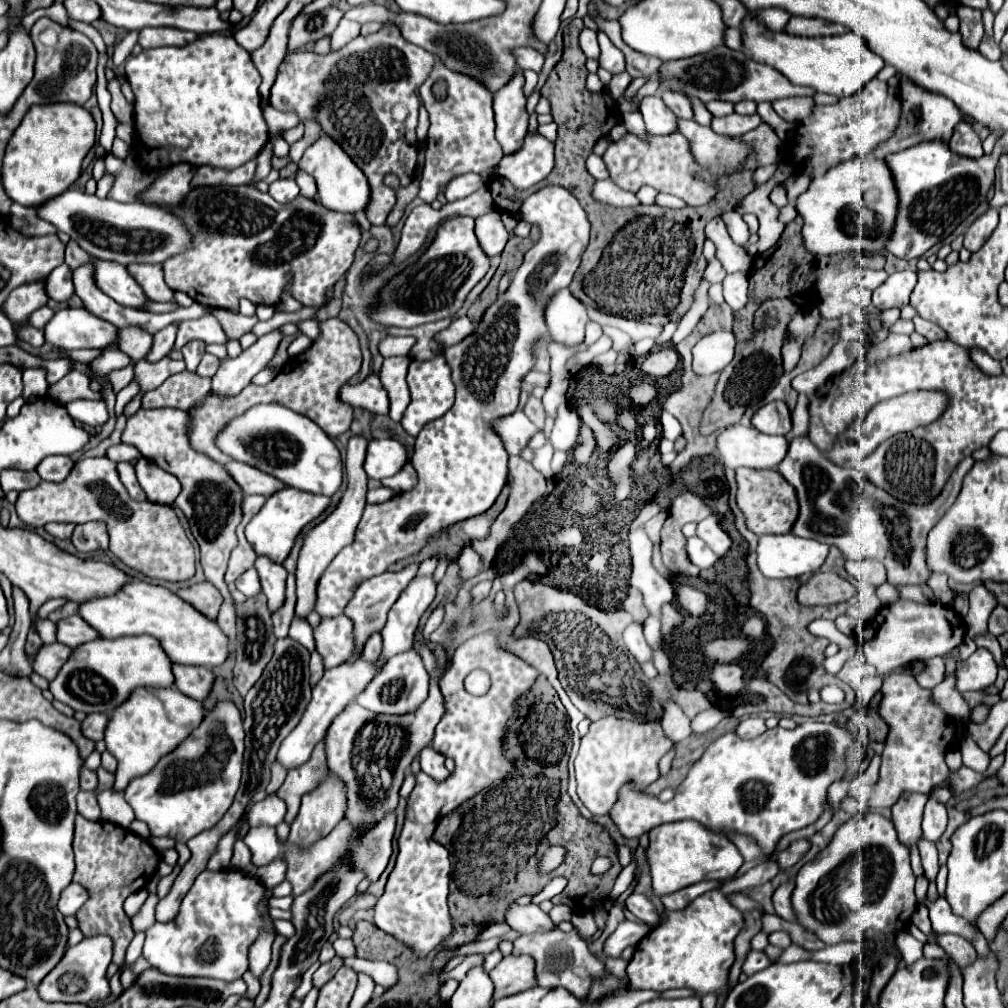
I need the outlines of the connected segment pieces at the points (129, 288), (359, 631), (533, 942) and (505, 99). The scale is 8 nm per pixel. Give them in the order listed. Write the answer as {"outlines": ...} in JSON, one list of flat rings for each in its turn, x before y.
{"outlines":[[[98,261,96,265,96,283,98,287,110,295,116,303,132,309,144,309,144,305,150,301,142,287,130,277,126,267,120,267,118,263]],[[410,565,406,567,404,571,398,571,398,573,382,573,382,575,376,575,372,579,366,579,354,593,354,597,350,599,350,603,346,605,346,617,350,617,354,621,354,635,356,635,356,645,358,645,358,655,354,659,348,659,348,661,356,661,360,657,360,651,362,651,362,645,364,641,368,639,370,633,374,631,380,631,386,623,386,615,390,611,390,607,396,603,396,599,400,597,400,593,404,591,404,587,414,579,416,575,416,569,418,565]],[[554,929,548,933,522,935,514,941,512,953,514,955,526,953,536,959,536,981,540,987,564,987,580,999,588,995,588,987,592,987,592,979,596,979,596,975,608,975,604,961,588,951,586,941,580,937,576,929,572,929,570,933]],[[522,69,512,75,510,83,506,83,500,91,494,95,494,113,496,113,496,139,500,141,504,153,514,153,524,139,524,133,528,129,528,111,526,111,526,95,524,95,524,75]]]}

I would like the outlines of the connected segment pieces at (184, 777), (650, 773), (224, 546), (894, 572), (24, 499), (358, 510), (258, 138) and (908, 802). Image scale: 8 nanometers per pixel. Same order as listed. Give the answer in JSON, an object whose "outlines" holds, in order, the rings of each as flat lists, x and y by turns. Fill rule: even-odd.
{"outlines":[[[230,701,218,703,216,709,206,715,200,727,176,751,162,757,160,763,150,773,130,781,130,785,126,787,126,801,134,809,136,819,144,821,154,837,170,835,176,837,176,841,186,843,194,835,214,827,232,805,240,785,242,755,244,755,244,729,242,729,240,711]],[[608,715,592,722,588,735,581,739,574,761,580,799,592,815,606,815,612,809,622,783,634,781,640,787,646,787,660,777,658,763,672,745,672,739,662,729,662,719,628,721,618,715]],[[141,408,127,420,122,441,136,445,146,459,154,461,160,469,180,479,182,493,176,497,174,505,186,515,190,531,200,545,200,563,206,579,220,589,222,597,226,597,230,593,224,583,224,573,230,553,236,547,236,527,240,525,242,519,244,491,240,491,240,485,232,479,232,475,228,475,228,471,224,471,224,465,216,463,204,453,194,451,188,437,188,423,190,423,189,414,180,409]],[[798,435,790,441,790,449,778,471,790,485,796,487,800,501,800,515,792,527,792,533,806,539,816,539,820,543,838,545,846,559,872,557,886,565,888,583,926,583,930,577,924,543,928,531,946,515,948,507,958,497,964,475,972,469,974,459,964,459,952,477,948,479,944,491,928,505,900,503,886,491,872,485,864,473,832,463,808,435]],[[106,455,80,459,64,483,42,481,38,487,22,491,16,501,16,511,28,527,42,527,50,521,74,525,104,521,110,535,110,553,128,567,166,581,186,581,194,575,194,549,174,509,150,501,134,501,118,477,116,463]],[[354,435,350,437,348,443,348,453,346,453,346,477,348,477,348,489,342,497,342,501,338,503,338,507,334,509,332,515,328,515,322,523,318,523,316,527,312,527,312,531,304,537,304,547,300,551,300,559,298,559,298,569,296,569,296,595,298,595,298,603,296,603,296,615,300,619,306,619,310,611,314,611,316,607,316,583,320,579,320,575,324,573,324,569,332,563,332,559,338,555,338,551,352,543,354,539,354,531,356,525,362,517,364,505,366,505,366,473,364,473,364,455,366,455,366,447,368,447,368,439,364,435]],[[208,33,208,35,200,35,196,41,184,45,184,47,158,47,158,49,140,51,138,55,126,59,126,73,124,75,130,81,132,91,136,95,136,101,134,101,134,119,136,119,136,135,138,135,138,163,144,169,148,169,148,171,170,167,170,165,176,165,176,163,190,163,194,167,212,165,212,167,234,169,234,167,240,167,242,163,250,161,252,157,256,157,258,151,268,141,268,127,266,127,266,121,262,117,260,95,258,95,260,75,258,75,258,71,256,71,256,67,252,63,250,53,244,51,244,47,240,47,232,35,226,35,226,33]],[[904,793,894,805,892,805,892,821,898,833,900,843,904,843,908,849,918,845,922,835,922,811,928,797,920,793]]]}

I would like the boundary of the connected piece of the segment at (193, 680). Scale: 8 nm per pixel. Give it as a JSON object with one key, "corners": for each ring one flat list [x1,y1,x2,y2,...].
{"corners":[[174,665,172,667,176,677,176,689,192,699,204,701,214,685,214,673,208,667,188,667,188,665]]}

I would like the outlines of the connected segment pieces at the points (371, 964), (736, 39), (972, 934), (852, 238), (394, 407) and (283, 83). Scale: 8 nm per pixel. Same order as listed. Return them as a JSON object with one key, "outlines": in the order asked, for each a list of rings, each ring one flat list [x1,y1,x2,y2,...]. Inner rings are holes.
{"outlines":[[[357,957,344,958,344,964,350,965,356,973,364,973,374,979,374,983,380,983,384,989,392,987,398,981,396,967,386,961,366,961]],[[728,28,724,34,724,43,733,50,743,50,743,39,741,28]],[[938,897,938,901,934,901,932,905,926,901,926,907,930,911,930,921,932,921,932,929,936,933,954,933,964,937,966,941,972,943,972,947,976,949,978,957,988,957,990,955,990,947,986,937,980,933,978,927,974,927,972,923,968,923,966,919,960,919,958,915,952,913,948,901,944,897]],[[854,157,832,167,822,177,812,179,808,191,796,199,796,209,804,217,802,239,806,251,812,255,834,255,844,249,884,251,884,243,892,235,898,211,894,185,886,159,876,157]],[[388,357,384,359,380,371,380,381,390,395,390,419,394,423,400,423,410,403,410,391,406,385,408,365,410,365,410,357]],[[384,27,366,37,358,35,342,49,326,55,296,51,286,57,278,69,270,105,284,113,296,113,300,123,314,119,364,171,374,195,372,207,366,209,366,217,372,225,384,225,396,205,396,191,384,185,384,177,394,173,400,185,406,185,416,169,416,121,420,107,416,89,422,85,424,77,428,77,432,65,432,53,408,43,396,27],[398,103,408,111,404,121,392,117,392,107]]]}

